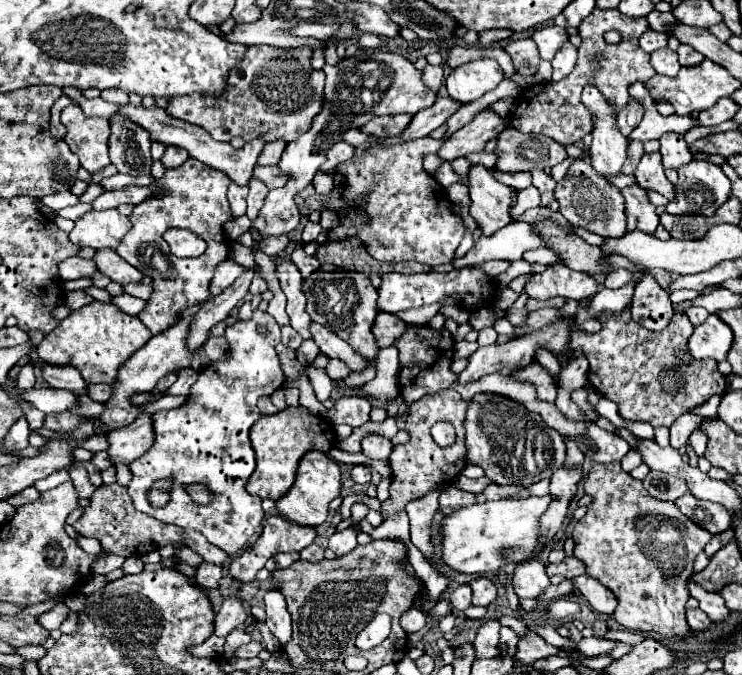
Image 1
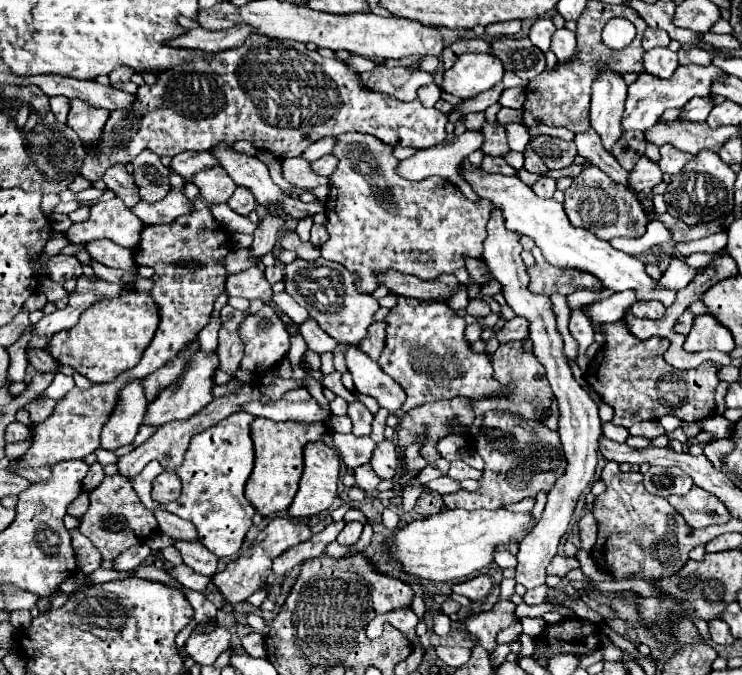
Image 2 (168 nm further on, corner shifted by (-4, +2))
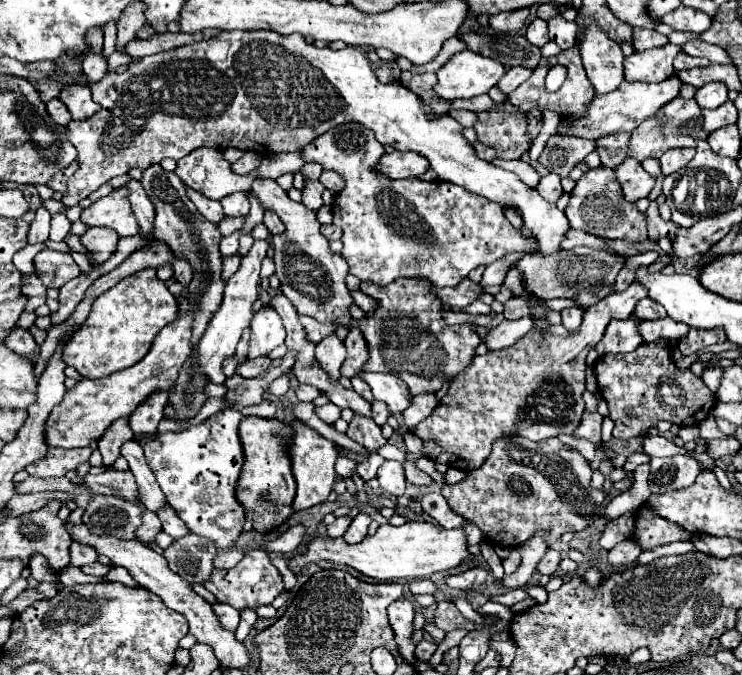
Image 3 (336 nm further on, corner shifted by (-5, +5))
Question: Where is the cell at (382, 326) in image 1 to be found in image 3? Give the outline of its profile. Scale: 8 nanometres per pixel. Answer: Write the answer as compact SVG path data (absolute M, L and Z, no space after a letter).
M353 327L349 331L349 335L345 337L343 343L347 347L347 359L345 359L343 367L341 367L341 375L351 379L351 377L355 377L361 371L361 367L369 359L369 351L367 351L365 339L361 337L361 331L357 327Z

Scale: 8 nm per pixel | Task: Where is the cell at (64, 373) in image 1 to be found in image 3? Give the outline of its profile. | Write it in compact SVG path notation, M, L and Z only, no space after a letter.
M13 327L13 329L9 331L9 335L5 337L3 343L5 343L11 351L15 351L15 353L19 353L19 355L23 355L23 357L27 357L29 353L33 353L35 347L37 347L37 343L35 343L35 339L31 337L31 333L25 331L25 329L21 329L21 327Z

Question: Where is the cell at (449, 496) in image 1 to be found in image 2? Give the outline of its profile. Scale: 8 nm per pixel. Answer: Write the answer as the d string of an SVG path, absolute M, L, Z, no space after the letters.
M496 410L486 412L484 418L482 418L480 430L474 436L474 448L476 448L476 452L486 462L484 478L480 480L480 488L476 492L460 489L458 492L454 492L454 494L444 494L442 500L444 500L446 508L450 508L450 510L452 508L466 508L466 510L502 508L504 504L520 502L522 498L528 498L528 496L534 498L540 490L550 492L552 484L558 480L558 476L564 474L564 468L566 468L566 460L564 460L562 442L560 442L558 432L550 430L540 420L524 420L520 414L512 414L512 412L496 412Z

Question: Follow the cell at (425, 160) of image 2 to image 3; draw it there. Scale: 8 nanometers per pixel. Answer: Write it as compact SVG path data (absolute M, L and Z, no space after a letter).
M385 153L377 165L373 165L373 171L385 175L387 179L407 179L407 177L419 177L429 169L429 161L417 153Z

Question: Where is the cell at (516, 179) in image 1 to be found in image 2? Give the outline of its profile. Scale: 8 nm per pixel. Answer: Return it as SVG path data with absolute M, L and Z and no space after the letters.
M484 156L482 168L486 168L486 172L494 172L494 174L506 174L506 176L518 174L518 170L512 168L512 166L508 166L504 162L504 158L500 158L500 156Z

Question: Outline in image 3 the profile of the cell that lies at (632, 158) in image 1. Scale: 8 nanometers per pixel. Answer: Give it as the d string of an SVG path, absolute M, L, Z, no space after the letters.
M615 133L603 139L595 141L595 151L601 157L601 165L615 169L621 161L625 161L625 145L629 143L629 135L627 133Z

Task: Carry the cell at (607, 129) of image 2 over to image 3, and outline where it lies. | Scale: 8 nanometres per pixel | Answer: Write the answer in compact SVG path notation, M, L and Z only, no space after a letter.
M595 21L587 25L577 35L579 53L585 71L595 93L609 93L623 83L623 61L625 59L617 41L613 41Z

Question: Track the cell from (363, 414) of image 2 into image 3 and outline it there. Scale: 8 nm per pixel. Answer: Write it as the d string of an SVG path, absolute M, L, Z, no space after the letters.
M355 417L349 423L345 435L351 437L361 447L365 447L369 453L377 453L387 443L385 437L381 435L381 427L373 419L365 419L365 417Z

